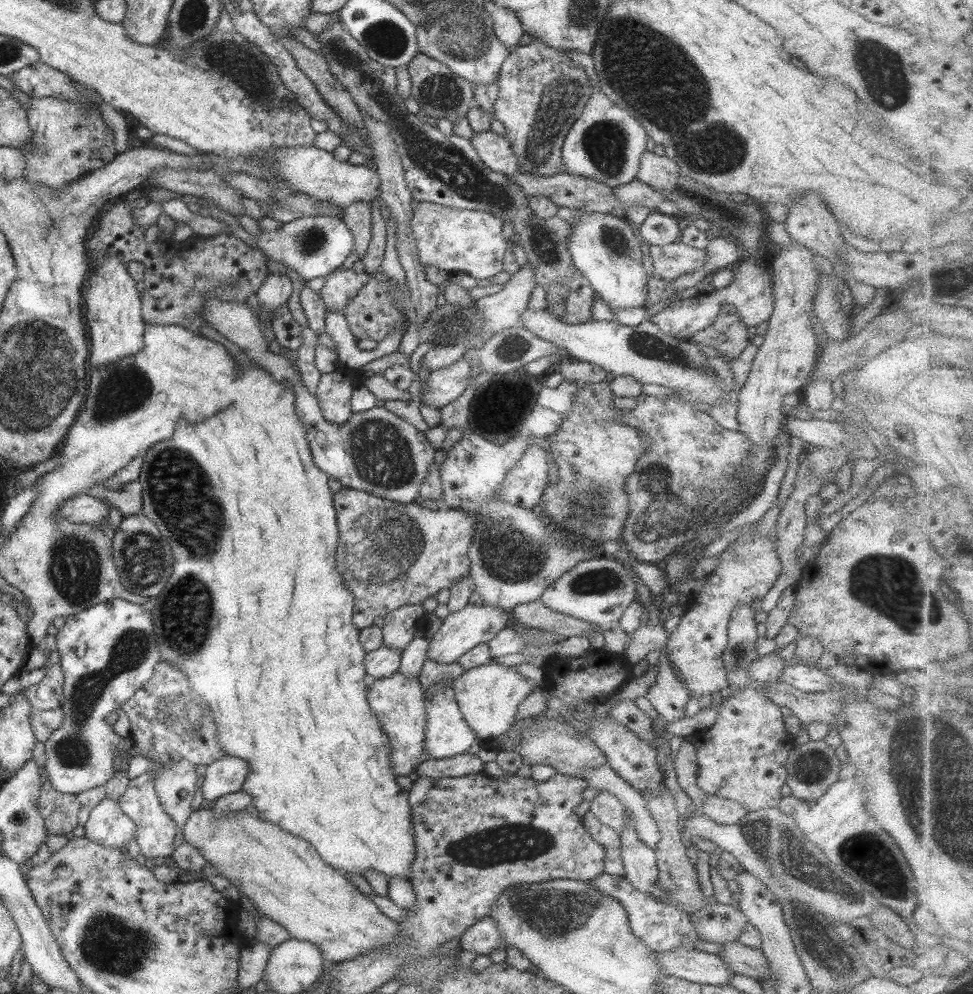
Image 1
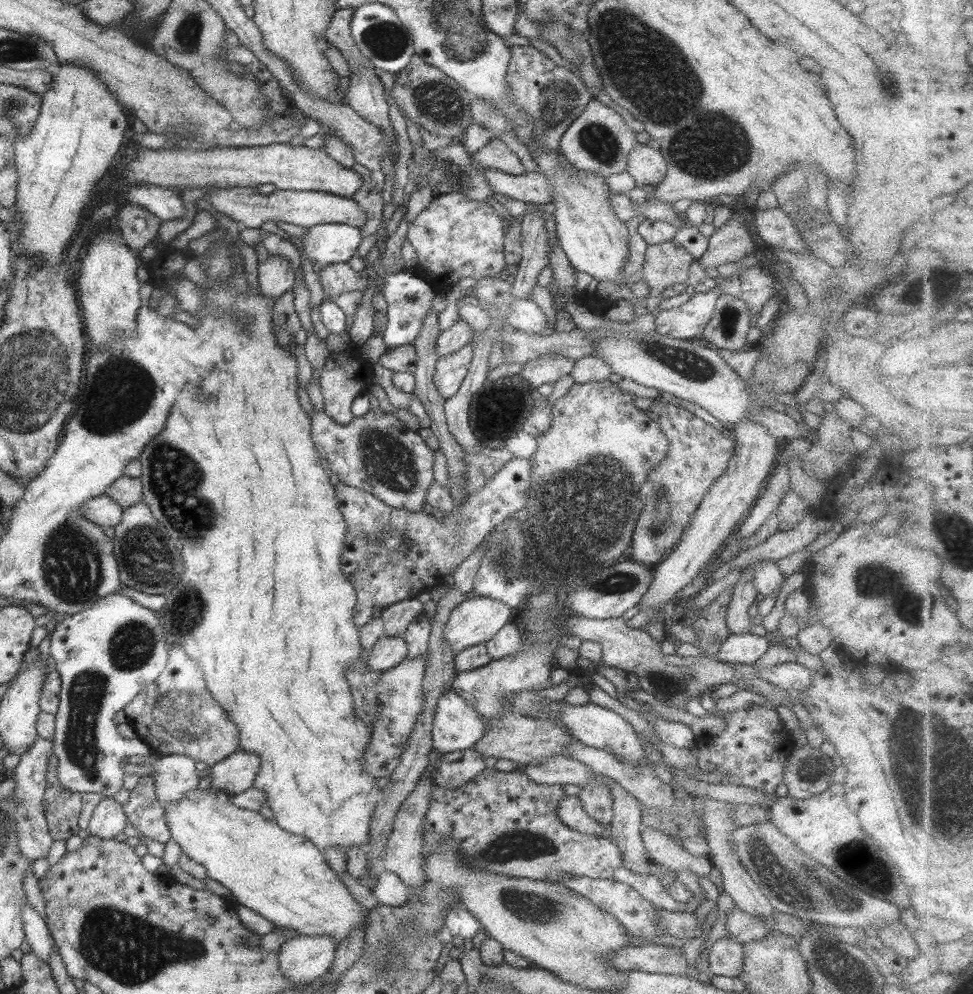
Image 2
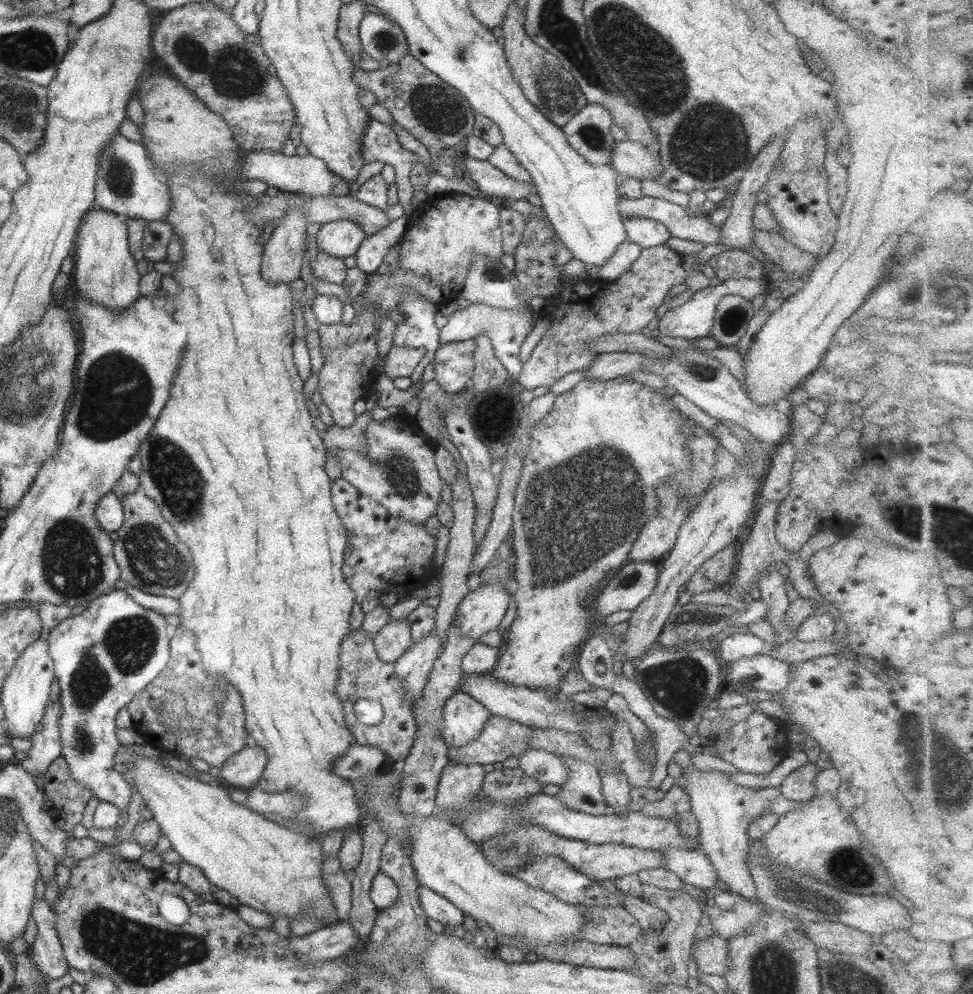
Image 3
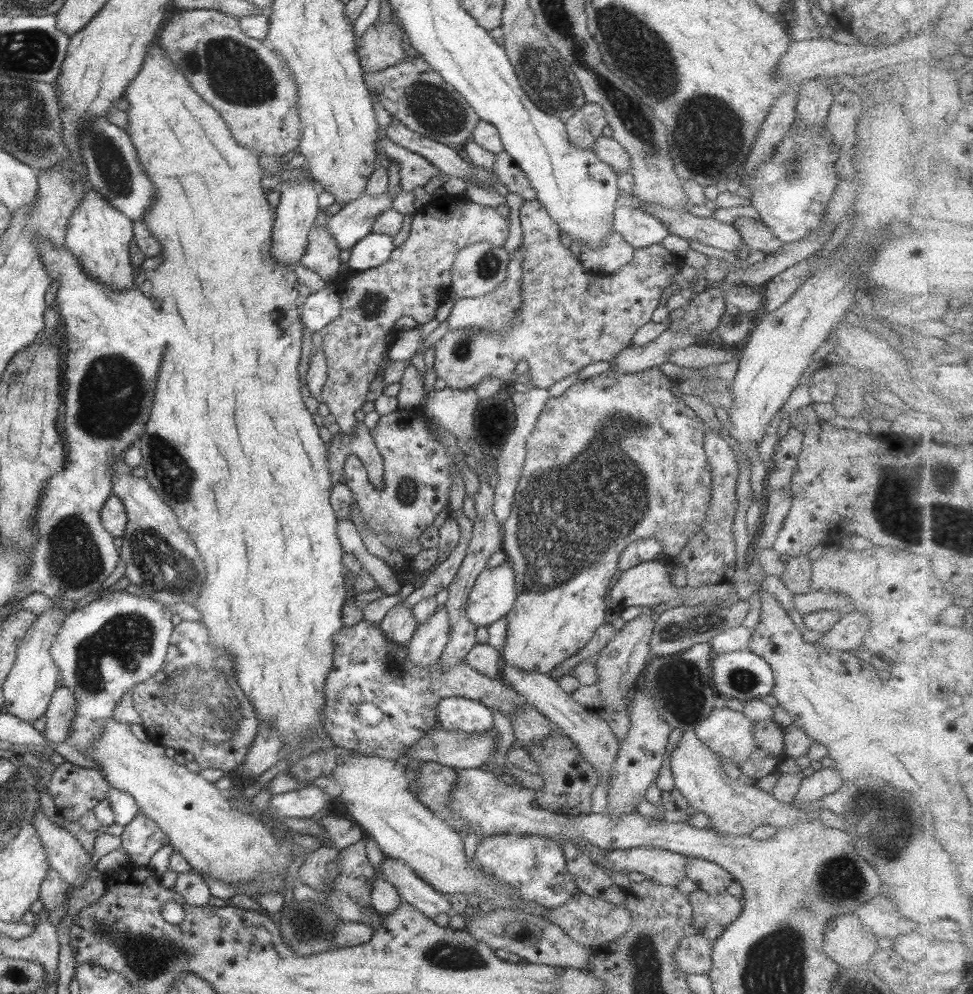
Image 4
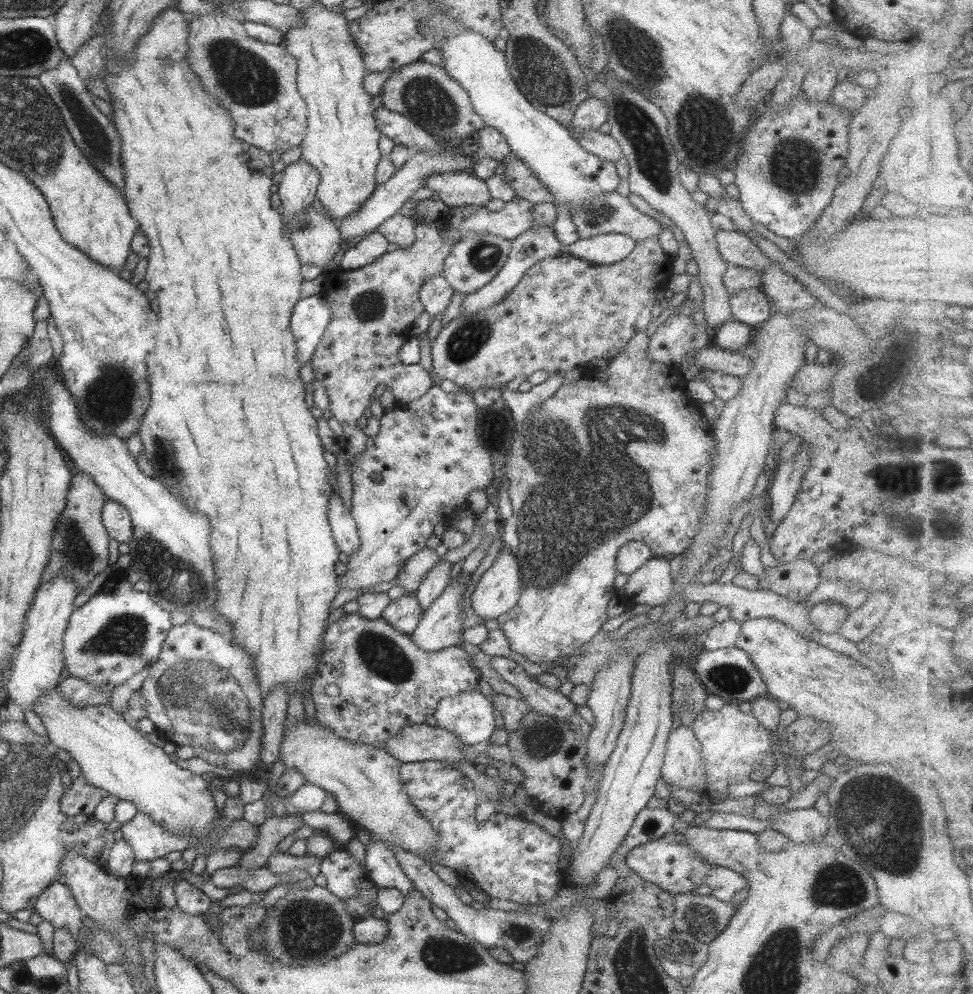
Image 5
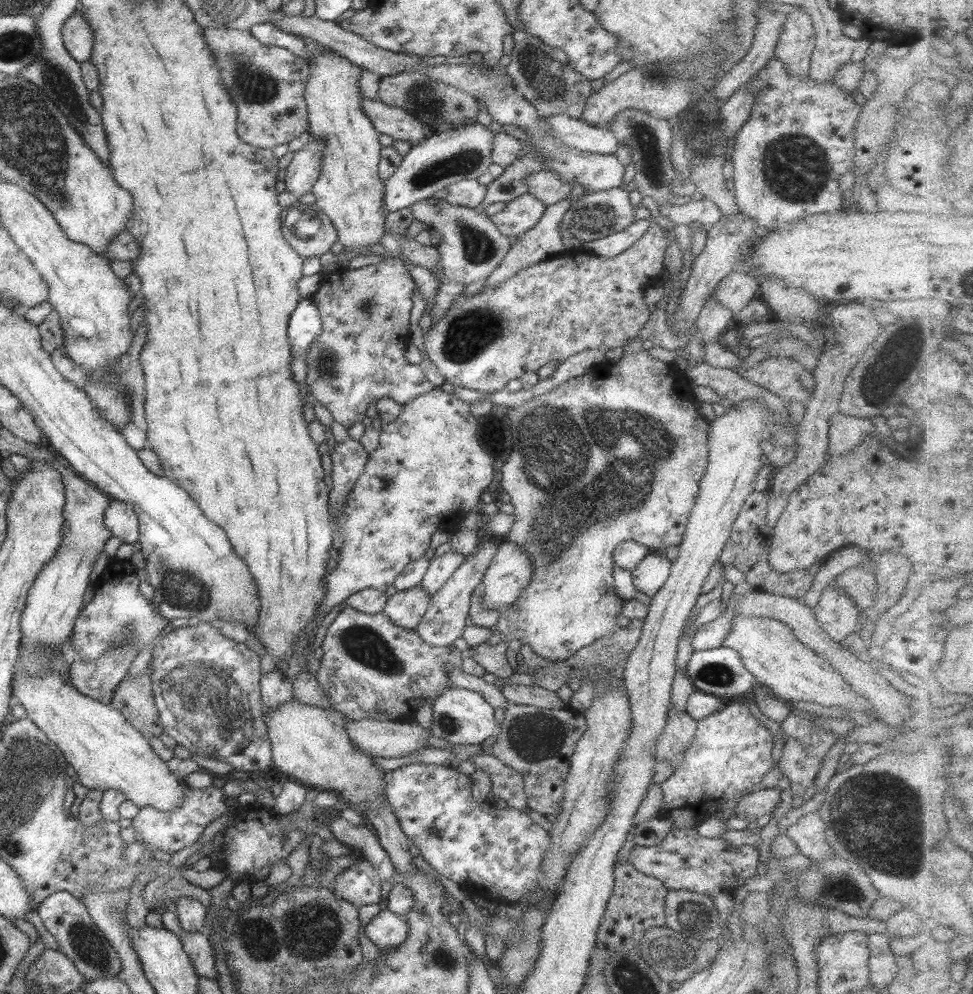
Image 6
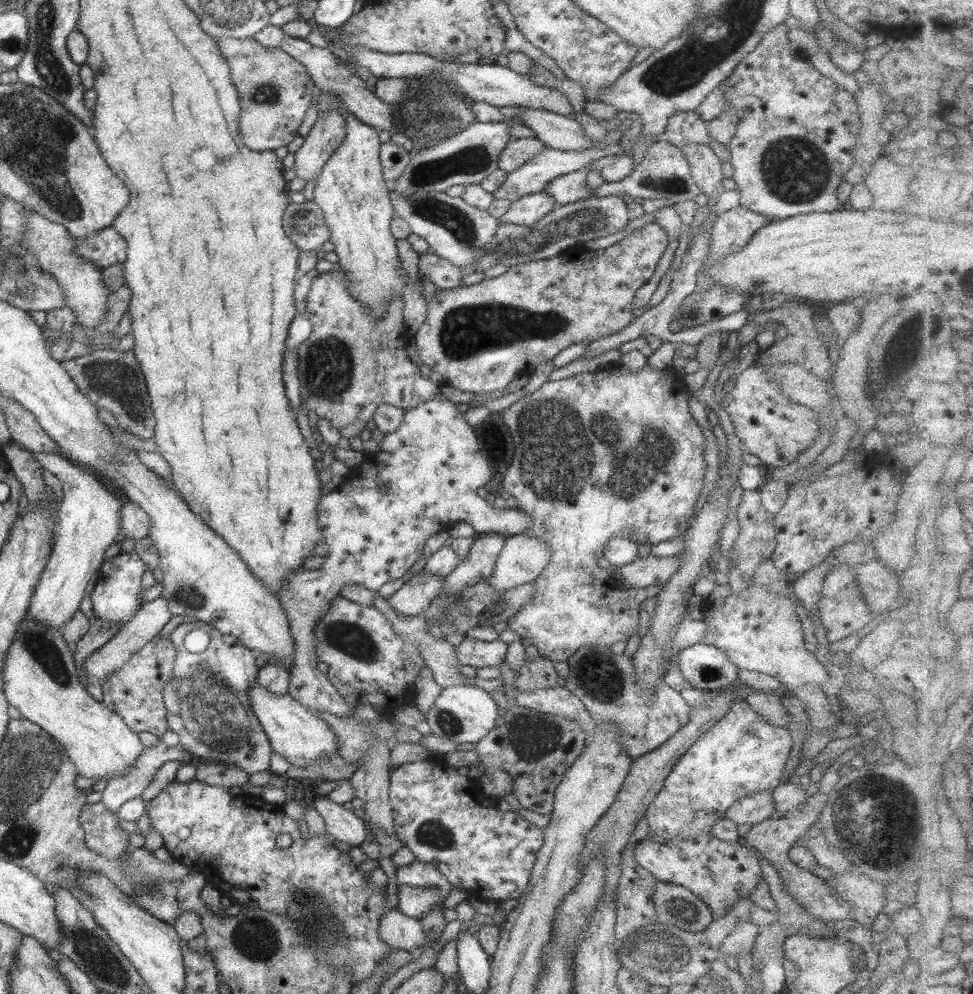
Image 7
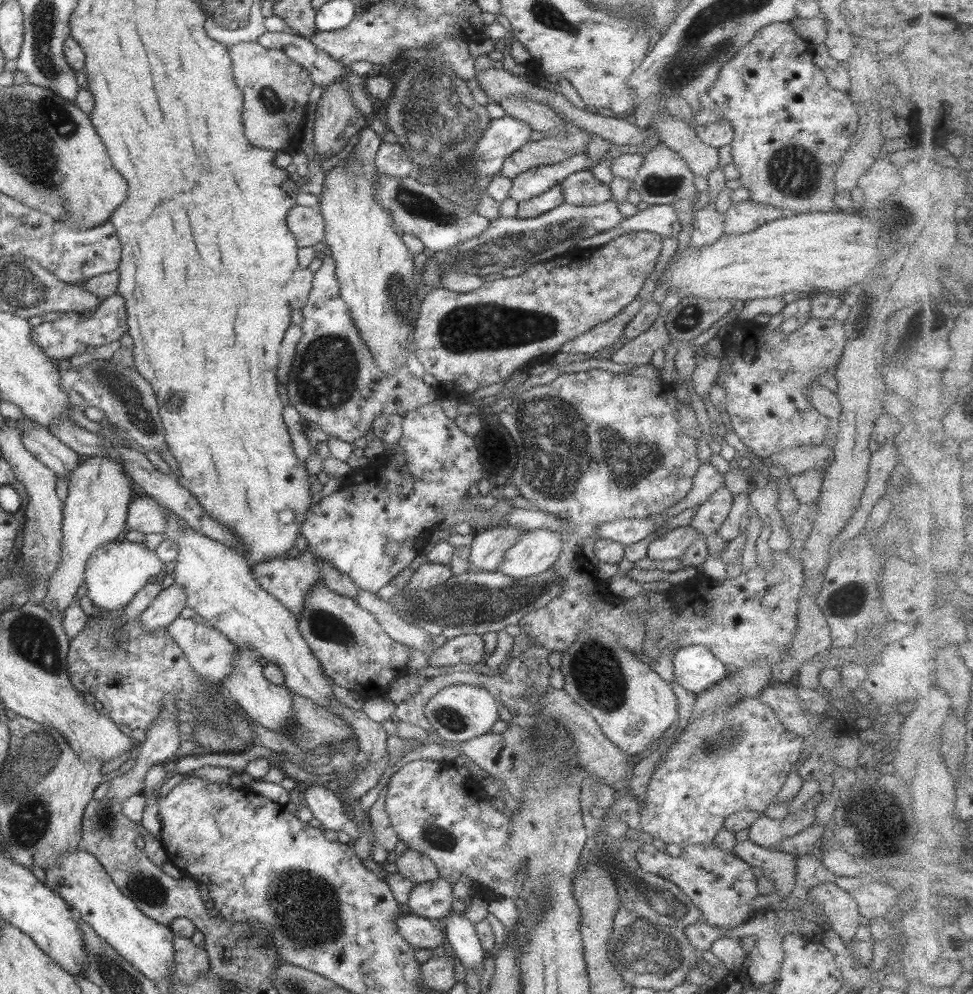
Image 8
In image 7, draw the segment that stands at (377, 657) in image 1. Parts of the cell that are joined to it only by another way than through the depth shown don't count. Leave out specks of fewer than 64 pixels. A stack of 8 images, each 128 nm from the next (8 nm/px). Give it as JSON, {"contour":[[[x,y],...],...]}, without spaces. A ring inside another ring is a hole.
{"contour":[[[432,573],[415,574],[388,602],[397,613],[407,617],[422,614],[429,602],[443,591],[445,578]]]}

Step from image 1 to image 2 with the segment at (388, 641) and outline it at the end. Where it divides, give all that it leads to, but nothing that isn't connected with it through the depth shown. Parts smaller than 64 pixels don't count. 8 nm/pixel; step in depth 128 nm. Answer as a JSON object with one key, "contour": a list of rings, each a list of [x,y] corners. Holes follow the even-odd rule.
{"contour":[[[417,597],[385,606],[381,612],[385,634],[402,637],[408,624],[423,612],[423,607],[424,604]]]}

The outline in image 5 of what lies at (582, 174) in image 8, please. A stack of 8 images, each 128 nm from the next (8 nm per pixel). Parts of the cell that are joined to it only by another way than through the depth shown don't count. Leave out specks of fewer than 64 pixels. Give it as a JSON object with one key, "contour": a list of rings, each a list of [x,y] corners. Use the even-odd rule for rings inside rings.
{"contour":[[[512,152],[501,161],[500,167],[508,184],[516,189],[516,196],[534,205],[543,203],[554,205],[556,203],[554,196],[550,194],[547,186],[543,185],[537,174],[534,174],[534,171]]]}

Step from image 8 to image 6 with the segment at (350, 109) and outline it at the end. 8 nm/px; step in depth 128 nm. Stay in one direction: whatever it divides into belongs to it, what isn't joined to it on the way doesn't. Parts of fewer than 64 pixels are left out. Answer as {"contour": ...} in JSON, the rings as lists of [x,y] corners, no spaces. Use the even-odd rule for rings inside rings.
{"contour":[[[309,139],[308,143],[295,155],[286,168],[287,192],[300,198],[312,192],[314,183],[319,180],[323,169],[323,156],[326,143],[322,139]]]}

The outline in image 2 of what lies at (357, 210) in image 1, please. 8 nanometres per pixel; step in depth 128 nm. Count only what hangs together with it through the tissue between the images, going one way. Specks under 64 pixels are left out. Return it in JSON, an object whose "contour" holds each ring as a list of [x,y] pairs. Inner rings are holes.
{"contour":[[[364,180],[362,186],[353,196],[354,202],[364,209],[368,214],[367,223],[361,226],[363,237],[374,234],[379,229],[379,224],[383,221],[382,208],[384,208],[384,198],[380,194],[376,181]]]}

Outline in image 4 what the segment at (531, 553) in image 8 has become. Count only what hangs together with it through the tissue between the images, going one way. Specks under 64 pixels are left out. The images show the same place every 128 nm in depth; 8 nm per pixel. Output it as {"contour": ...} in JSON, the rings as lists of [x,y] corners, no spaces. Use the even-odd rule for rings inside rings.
{"contour":[[[510,560],[484,569],[469,592],[467,615],[472,624],[488,626],[505,618],[518,599],[515,570]]]}

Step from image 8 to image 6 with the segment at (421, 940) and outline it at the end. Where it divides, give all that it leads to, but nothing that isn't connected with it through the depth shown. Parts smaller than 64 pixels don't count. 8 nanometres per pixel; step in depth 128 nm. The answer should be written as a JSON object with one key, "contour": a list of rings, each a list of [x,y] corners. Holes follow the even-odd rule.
{"contour":[[[380,910],[376,917],[367,924],[365,934],[380,951],[396,949],[406,943],[410,926],[404,916],[390,910]]]}

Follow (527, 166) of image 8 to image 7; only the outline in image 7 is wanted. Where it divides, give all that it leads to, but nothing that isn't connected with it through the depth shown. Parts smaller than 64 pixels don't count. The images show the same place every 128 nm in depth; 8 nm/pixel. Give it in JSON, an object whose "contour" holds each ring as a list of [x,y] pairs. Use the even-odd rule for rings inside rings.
{"contour":[[[527,137],[522,139],[511,139],[509,145],[502,151],[498,163],[498,169],[507,174],[514,172],[528,160],[540,154],[547,146],[537,137]]]}

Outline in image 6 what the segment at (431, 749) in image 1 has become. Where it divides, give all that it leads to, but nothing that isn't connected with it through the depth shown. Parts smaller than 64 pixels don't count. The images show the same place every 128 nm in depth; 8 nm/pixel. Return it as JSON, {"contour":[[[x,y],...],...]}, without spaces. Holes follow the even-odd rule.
{"contour":[[[450,687],[445,690],[433,702],[433,723],[428,730],[431,736],[444,738],[454,744],[481,744],[497,734],[499,724],[494,717],[495,708],[486,702],[486,699],[477,692],[458,687]]]}

